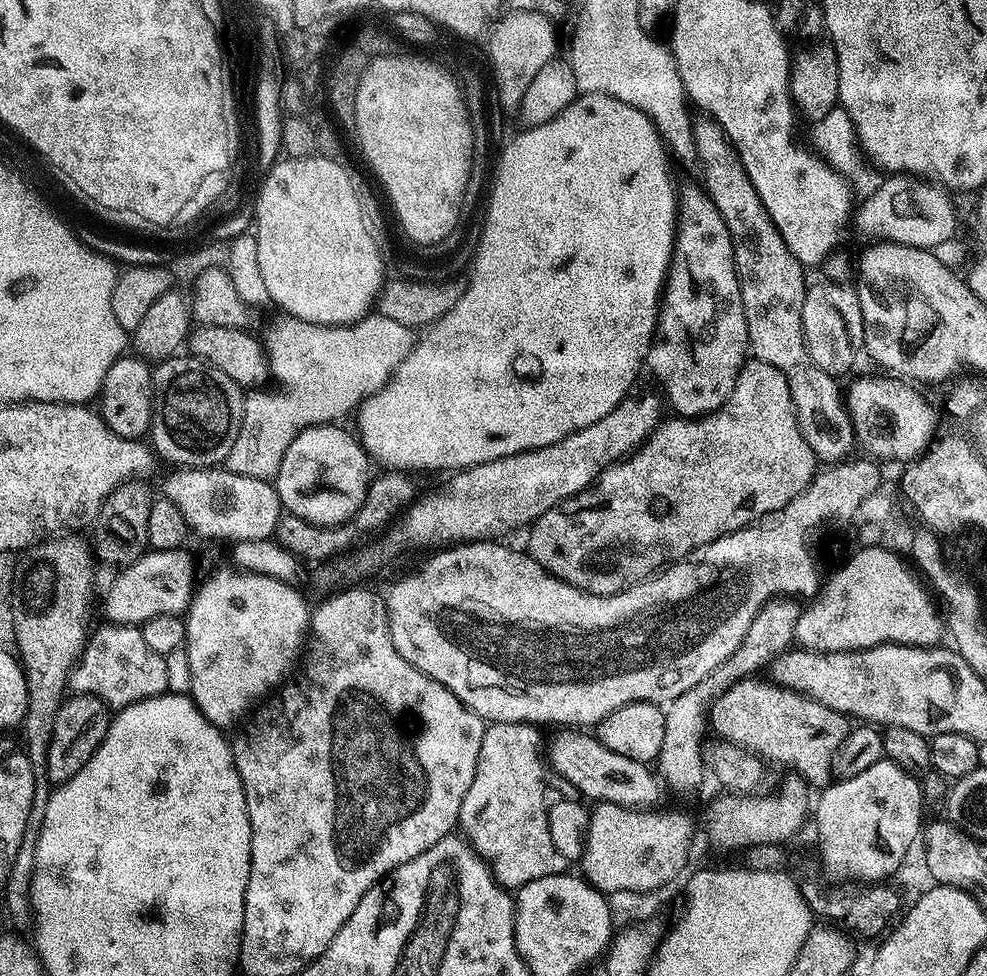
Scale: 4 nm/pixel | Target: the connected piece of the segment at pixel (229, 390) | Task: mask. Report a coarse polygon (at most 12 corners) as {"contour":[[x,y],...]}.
{"contour":[[191,354],[152,368],[155,455],[225,463],[245,389]]}

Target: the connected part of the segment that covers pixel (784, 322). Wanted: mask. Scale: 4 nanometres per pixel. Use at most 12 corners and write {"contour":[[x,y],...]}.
{"contour":[[692,125],[730,230],[751,355],[782,370],[817,461],[858,441],[837,377],[804,341],[805,265],[736,148]]}

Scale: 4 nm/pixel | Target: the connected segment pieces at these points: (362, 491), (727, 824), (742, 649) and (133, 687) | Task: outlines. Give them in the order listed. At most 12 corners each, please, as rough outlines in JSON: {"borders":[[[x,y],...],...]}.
{"borders":[[[334,423],[299,432],[280,507],[323,528],[366,502],[370,457]],[[789,774],[769,796],[724,794],[708,836],[724,852],[784,844],[810,812]],[[767,600],[746,638],[664,708],[658,776],[676,792],[706,777],[712,704],[793,647],[801,605]],[[139,627],[91,633],[70,684],[119,710],[169,691]]]}

